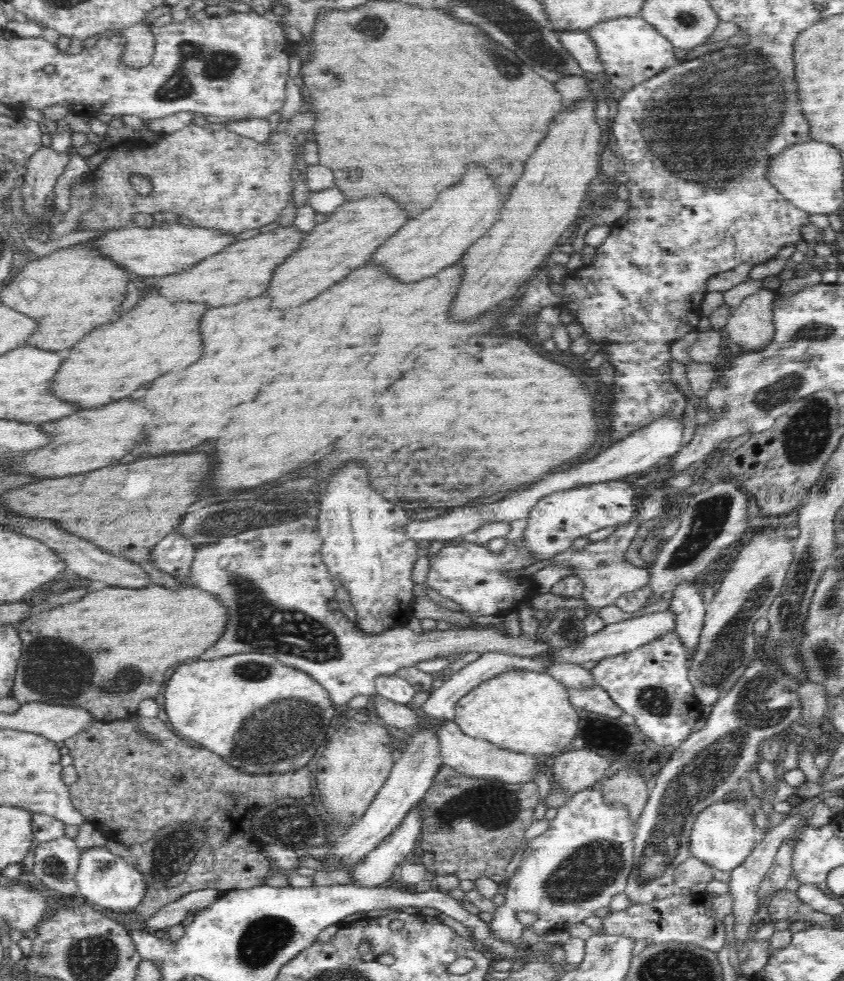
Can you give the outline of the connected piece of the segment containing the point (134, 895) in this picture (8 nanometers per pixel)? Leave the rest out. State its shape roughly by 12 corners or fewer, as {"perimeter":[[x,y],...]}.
{"perimeter":[[105,846],[80,850],[87,903],[132,912],[145,879]]}

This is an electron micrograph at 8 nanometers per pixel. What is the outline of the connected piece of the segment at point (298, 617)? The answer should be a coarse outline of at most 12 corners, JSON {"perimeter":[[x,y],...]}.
{"perimeter":[[317,520],[197,547],[229,616],[198,660],[266,654],[341,709],[460,652],[530,658],[492,626],[368,636],[336,608]]}

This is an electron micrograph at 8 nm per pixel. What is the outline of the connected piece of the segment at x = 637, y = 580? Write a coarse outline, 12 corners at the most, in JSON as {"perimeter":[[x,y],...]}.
{"perimeter":[[663,487],[609,538],[544,558],[584,581],[587,635],[606,626],[600,608],[649,584],[624,554],[643,521],[664,516]]}

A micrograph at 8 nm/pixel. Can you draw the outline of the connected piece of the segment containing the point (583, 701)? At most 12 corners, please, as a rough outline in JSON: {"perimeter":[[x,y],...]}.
{"perimeter":[[600,686],[567,688],[576,709],[618,718],[624,710]]}

